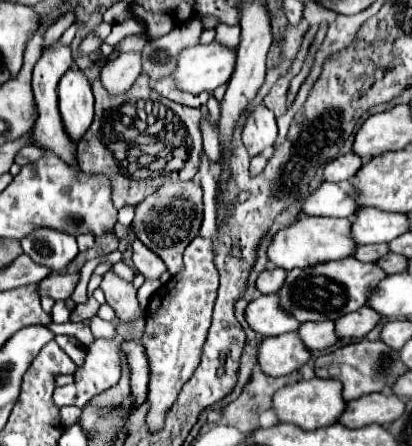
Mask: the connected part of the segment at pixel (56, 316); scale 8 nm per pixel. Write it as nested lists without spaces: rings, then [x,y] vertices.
[[[57,301],[57,303],[53,305],[51,317],[53,317],[55,323],[67,323],[69,317],[71,317],[71,309],[65,305],[65,301]]]

